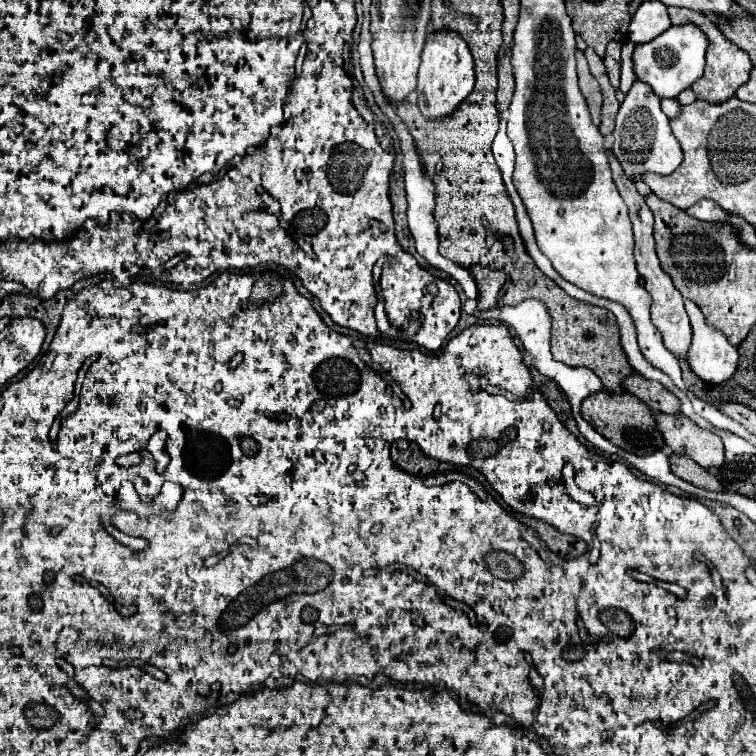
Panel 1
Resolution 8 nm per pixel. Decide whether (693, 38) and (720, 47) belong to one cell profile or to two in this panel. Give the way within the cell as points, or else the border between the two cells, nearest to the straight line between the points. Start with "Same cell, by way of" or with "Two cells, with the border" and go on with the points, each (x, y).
Two cells, with the border (672, 25), (694, 24), (701, 29), (708, 41), (704, 75), (697, 79), (697, 82), (693, 83), (691, 88)

